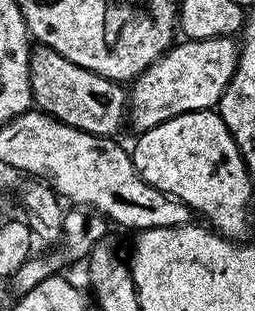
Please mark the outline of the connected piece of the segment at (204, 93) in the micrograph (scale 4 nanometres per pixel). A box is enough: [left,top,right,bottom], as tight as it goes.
[129,37,239,132]

